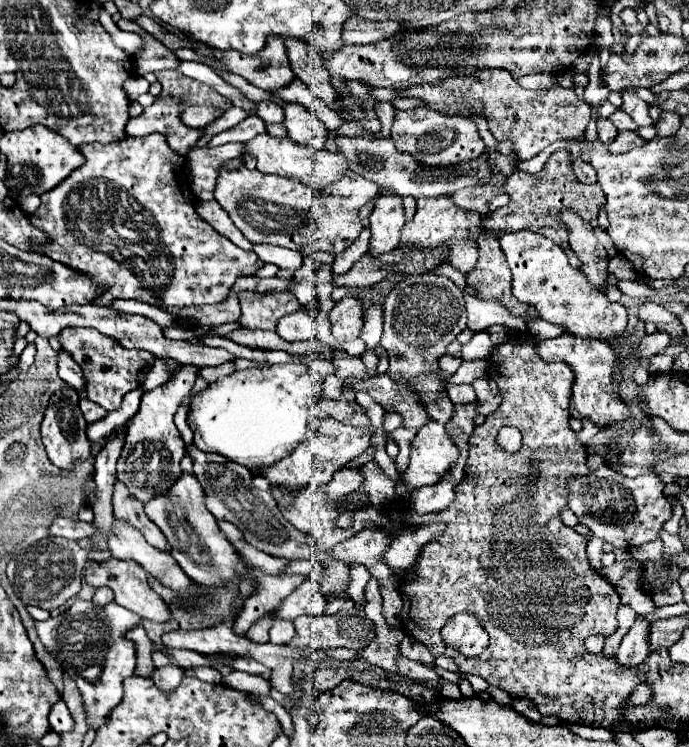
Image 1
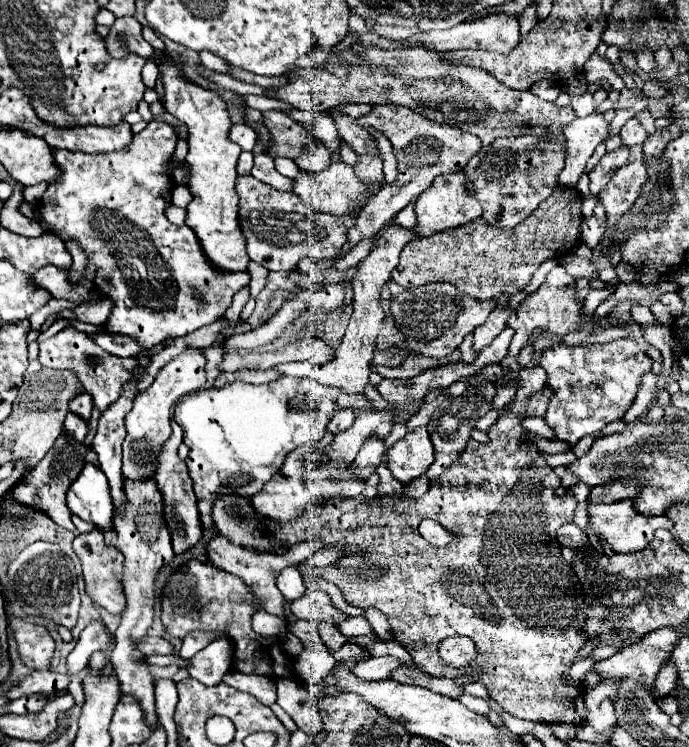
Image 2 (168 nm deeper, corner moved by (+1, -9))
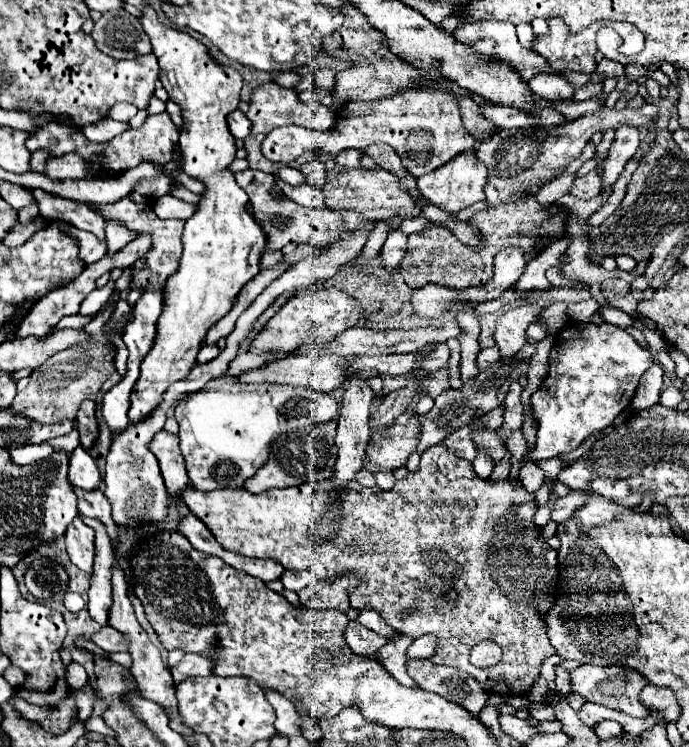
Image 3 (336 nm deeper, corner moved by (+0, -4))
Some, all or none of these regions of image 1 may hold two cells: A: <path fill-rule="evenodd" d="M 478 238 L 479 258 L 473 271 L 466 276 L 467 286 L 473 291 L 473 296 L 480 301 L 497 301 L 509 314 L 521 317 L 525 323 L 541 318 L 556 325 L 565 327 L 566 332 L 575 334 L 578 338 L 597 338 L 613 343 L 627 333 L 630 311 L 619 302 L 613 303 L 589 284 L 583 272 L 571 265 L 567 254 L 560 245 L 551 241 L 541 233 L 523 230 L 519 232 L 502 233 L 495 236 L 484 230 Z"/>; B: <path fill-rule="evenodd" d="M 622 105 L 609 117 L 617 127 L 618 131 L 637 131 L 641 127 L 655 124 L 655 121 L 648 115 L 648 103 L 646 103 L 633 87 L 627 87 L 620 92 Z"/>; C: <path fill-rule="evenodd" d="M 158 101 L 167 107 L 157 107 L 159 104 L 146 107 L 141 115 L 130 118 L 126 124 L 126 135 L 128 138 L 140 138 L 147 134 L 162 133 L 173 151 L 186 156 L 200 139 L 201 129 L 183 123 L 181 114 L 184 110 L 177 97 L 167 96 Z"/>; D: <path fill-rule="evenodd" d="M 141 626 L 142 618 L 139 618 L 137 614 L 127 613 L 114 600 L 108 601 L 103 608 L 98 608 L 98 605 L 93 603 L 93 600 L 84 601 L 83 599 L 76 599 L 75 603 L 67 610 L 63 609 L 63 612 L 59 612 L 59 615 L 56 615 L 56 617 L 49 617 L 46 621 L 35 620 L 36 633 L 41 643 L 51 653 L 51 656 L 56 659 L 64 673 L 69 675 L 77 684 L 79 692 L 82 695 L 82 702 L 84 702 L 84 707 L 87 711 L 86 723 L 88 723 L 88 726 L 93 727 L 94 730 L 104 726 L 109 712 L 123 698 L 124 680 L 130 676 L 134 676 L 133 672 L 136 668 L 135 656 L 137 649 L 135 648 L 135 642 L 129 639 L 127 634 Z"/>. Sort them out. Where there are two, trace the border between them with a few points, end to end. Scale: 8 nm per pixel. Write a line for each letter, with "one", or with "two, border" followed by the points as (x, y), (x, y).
A: two, border (499, 237), (499, 246), (511, 272), (513, 296), (531, 305), (540, 317)
B: two, border (620, 109), (630, 117), (638, 126)
C: one
D: one

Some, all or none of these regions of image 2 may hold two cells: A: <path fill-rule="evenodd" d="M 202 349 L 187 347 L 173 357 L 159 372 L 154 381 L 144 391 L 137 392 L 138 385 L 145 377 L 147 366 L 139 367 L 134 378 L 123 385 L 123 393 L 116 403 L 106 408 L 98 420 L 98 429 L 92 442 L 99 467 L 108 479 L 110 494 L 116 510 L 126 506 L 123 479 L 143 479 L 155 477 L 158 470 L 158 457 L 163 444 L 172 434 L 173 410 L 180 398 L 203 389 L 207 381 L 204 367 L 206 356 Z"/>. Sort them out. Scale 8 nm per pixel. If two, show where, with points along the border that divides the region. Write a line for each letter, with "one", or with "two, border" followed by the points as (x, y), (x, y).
A: two, border (137, 392), (132, 406), (123, 418), (126, 434), (122, 442), (120, 469), (124, 477)

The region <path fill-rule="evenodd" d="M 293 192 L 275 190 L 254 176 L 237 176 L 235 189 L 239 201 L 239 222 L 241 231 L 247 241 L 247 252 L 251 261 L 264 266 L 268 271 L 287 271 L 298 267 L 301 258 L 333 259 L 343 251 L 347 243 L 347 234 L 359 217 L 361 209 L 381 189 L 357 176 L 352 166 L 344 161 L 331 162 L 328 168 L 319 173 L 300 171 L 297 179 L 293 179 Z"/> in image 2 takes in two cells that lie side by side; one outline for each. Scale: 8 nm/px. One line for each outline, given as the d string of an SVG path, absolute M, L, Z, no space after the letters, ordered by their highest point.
M344 161L331 162L328 168L319 173L308 173L300 171L297 179L293 179L293 194L297 194L304 204L316 212L333 214L333 216L353 216L359 217L361 209L367 204L381 189L380 186L374 186L357 176L352 166Z
M251 175L237 176L235 189L240 198L239 222L247 241L249 258L268 271L290 271L306 256L333 259L343 251L348 231L356 223L357 217L316 212L297 194L275 190Z

